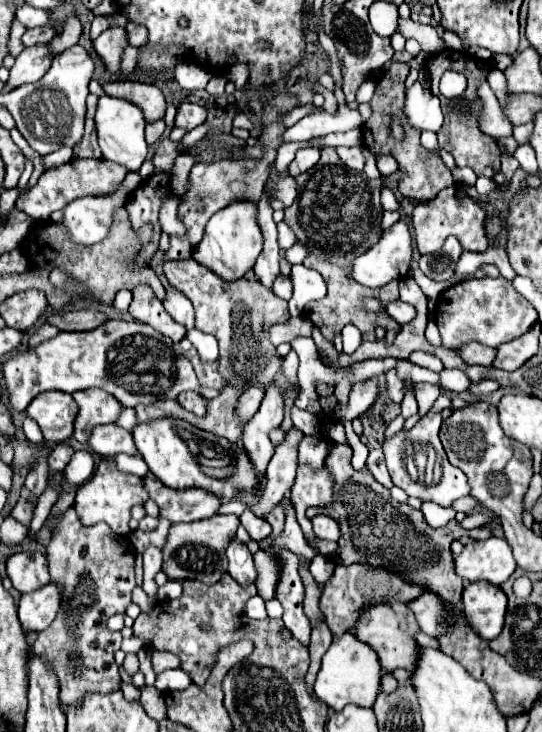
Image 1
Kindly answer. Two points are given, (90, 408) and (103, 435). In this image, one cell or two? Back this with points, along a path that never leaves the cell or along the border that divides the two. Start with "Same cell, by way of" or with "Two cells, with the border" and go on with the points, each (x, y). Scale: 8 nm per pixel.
Two cells, with the border (87, 444), (89, 442), (89, 439), (91, 438), (92, 430), (95, 429), (96, 426), (116, 423)

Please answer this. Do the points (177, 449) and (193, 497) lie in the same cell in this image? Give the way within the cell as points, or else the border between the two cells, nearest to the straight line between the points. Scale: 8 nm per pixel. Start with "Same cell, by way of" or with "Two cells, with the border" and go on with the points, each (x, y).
Two cells, with the border (149, 471), (154, 476), (157, 476), (168, 488), (176, 490), (201, 488), (206, 490), (206, 492), (215, 494), (223, 502)

